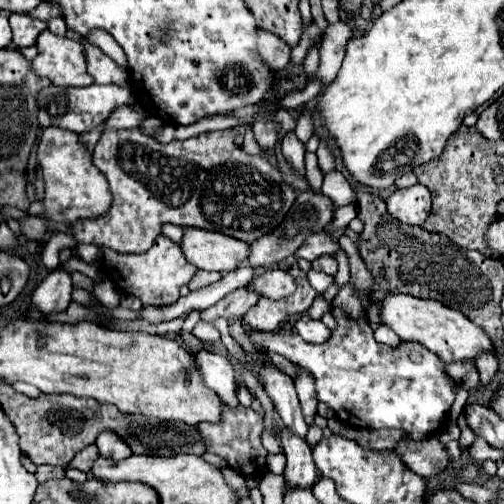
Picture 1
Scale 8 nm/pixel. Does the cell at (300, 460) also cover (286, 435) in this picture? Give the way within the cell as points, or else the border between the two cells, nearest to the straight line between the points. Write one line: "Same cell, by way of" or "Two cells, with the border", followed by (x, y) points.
Same cell, by way of (288, 445)

